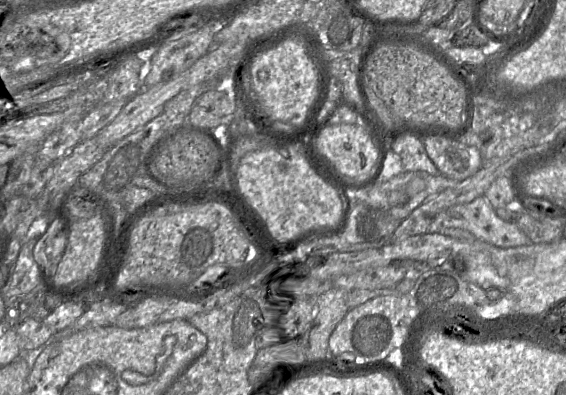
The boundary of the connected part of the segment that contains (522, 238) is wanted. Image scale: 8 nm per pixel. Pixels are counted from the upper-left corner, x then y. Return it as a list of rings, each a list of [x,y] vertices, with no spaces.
[[[484,195],[469,203],[454,205],[440,211],[434,217],[427,233],[439,233],[448,227],[465,229],[479,240],[500,248],[532,243],[516,223],[498,217],[495,208]]]

